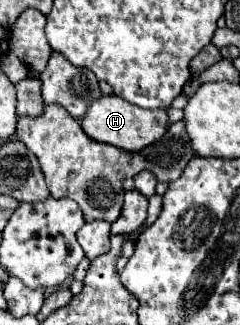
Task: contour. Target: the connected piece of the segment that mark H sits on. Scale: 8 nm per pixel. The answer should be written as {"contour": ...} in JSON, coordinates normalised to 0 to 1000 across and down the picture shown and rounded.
{"contour":[[[425,292],[408,311],[392,311],[392,323],[375,323],[375,335],[358,342],[358,360],[333,366],[333,385],[350,409],[392,434],[508,452],[517,465],[583,465],[608,446],[658,434],[692,409],[700,360],[692,360],[692,342],[675,335],[608,342],[608,335],[542,323],[492,292],[450,292],[450,298]]]}

